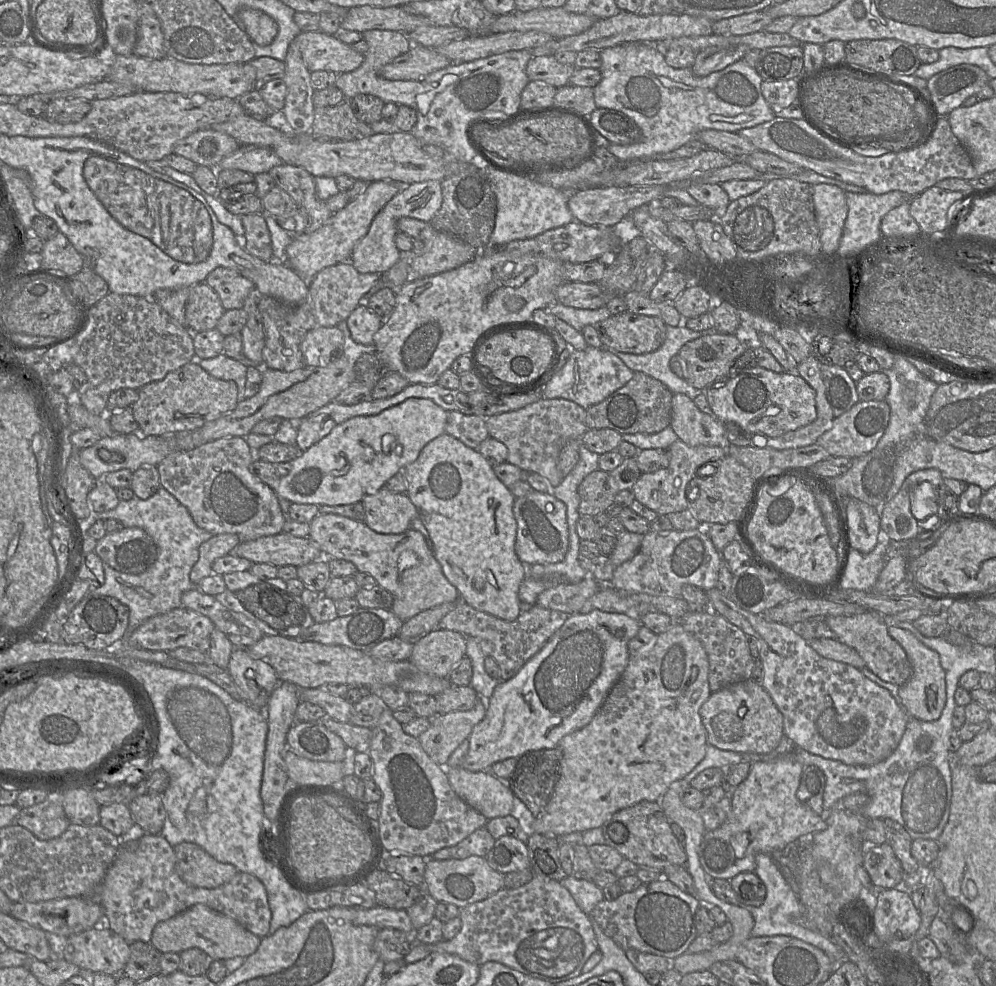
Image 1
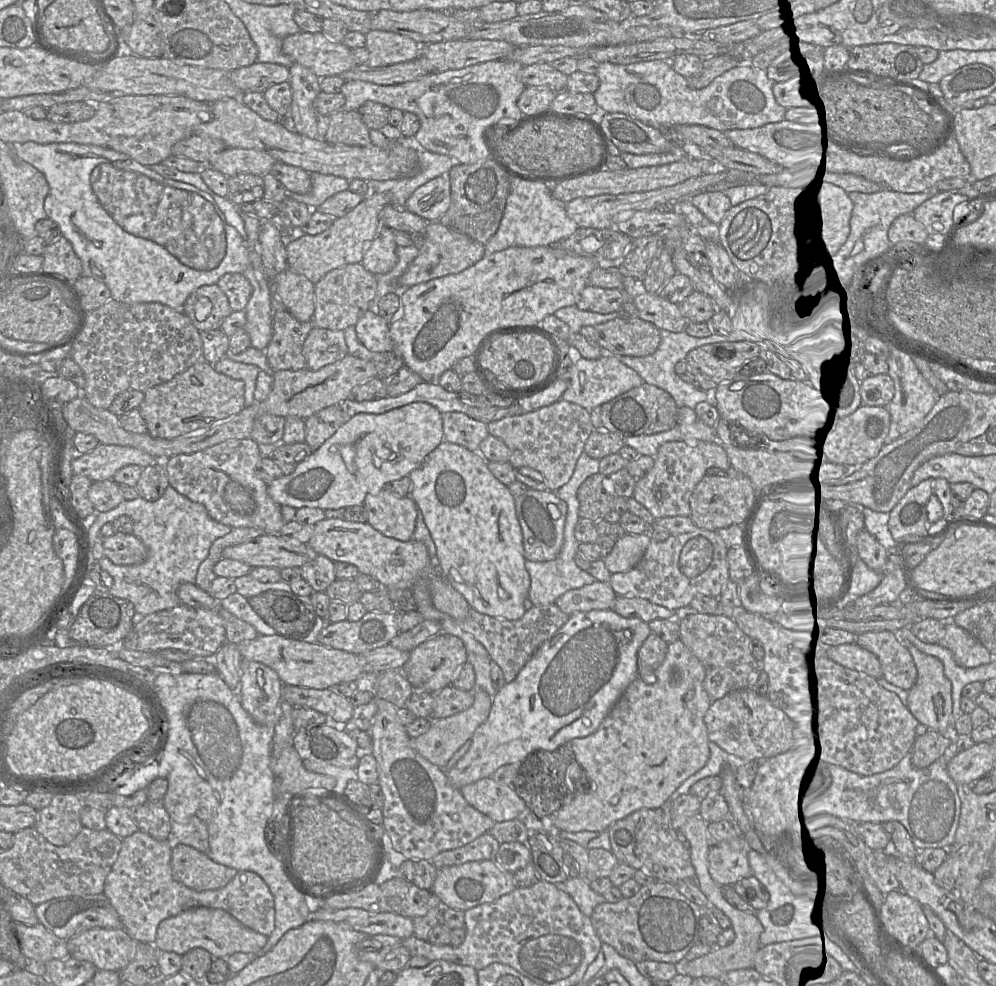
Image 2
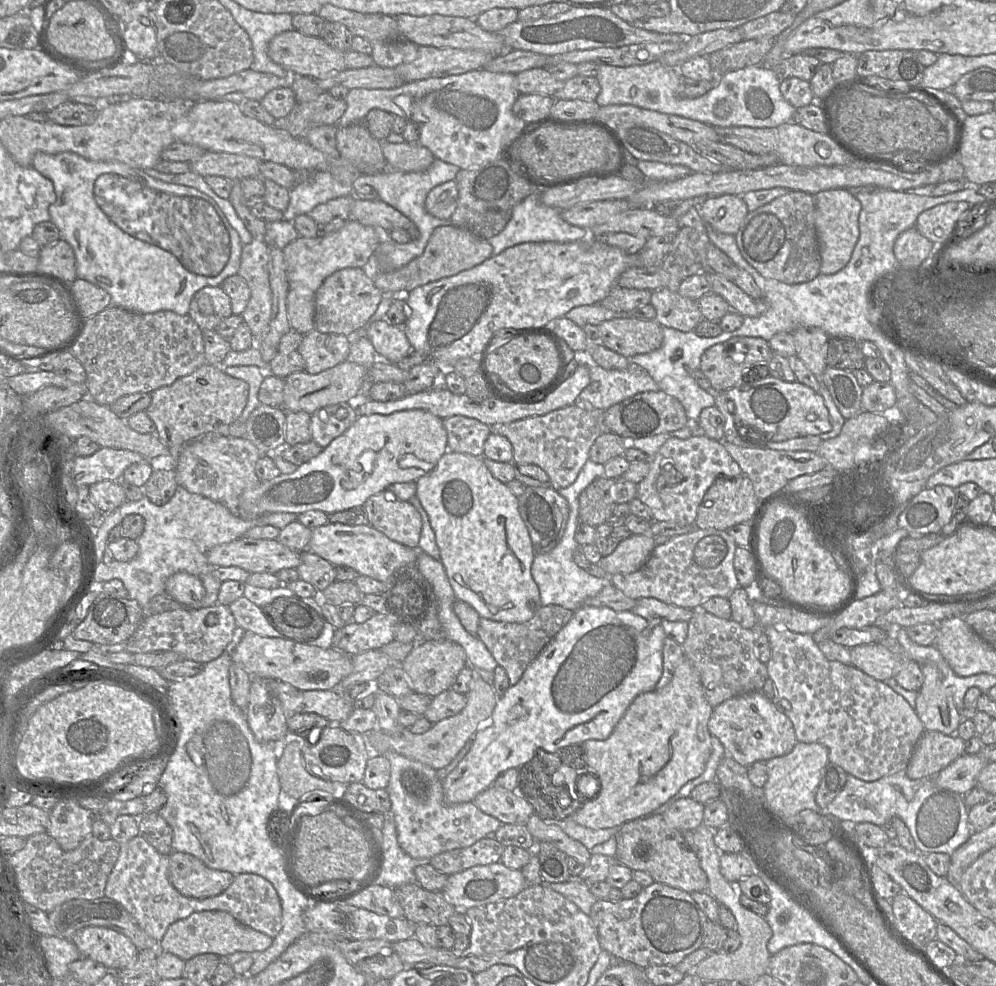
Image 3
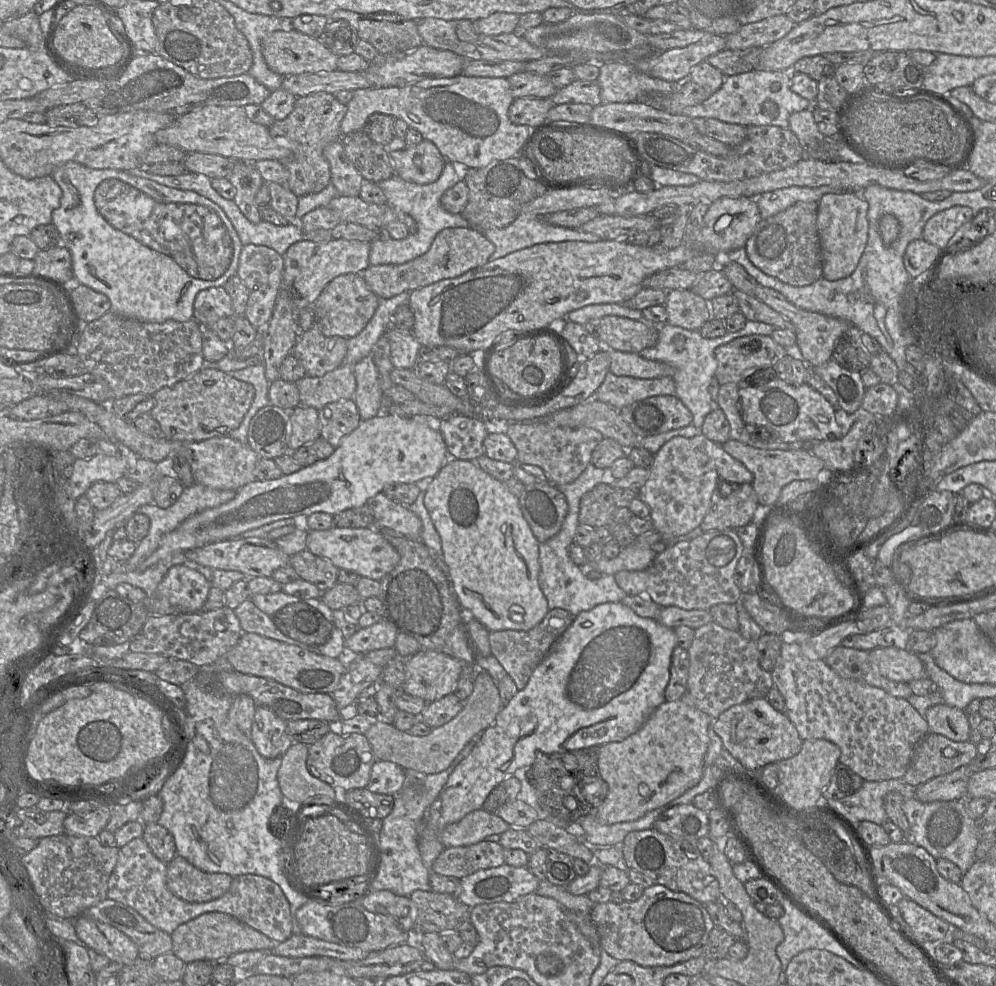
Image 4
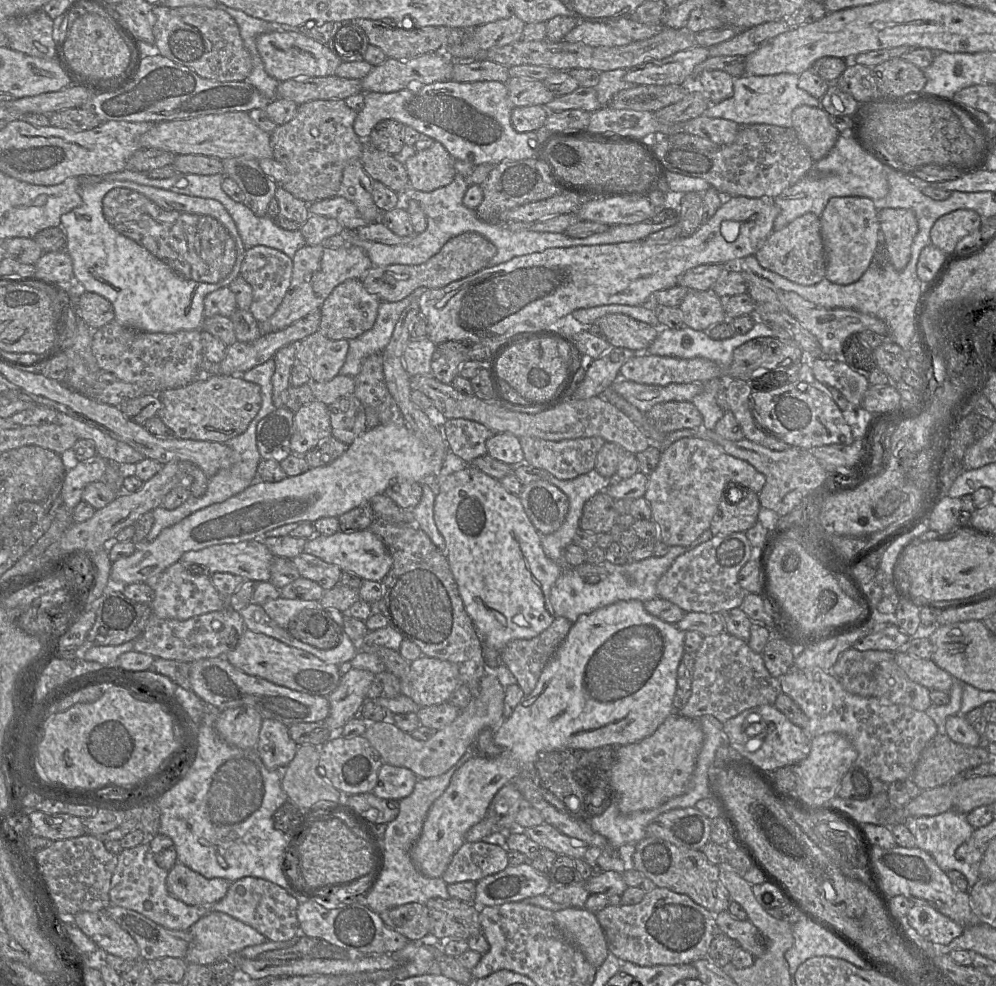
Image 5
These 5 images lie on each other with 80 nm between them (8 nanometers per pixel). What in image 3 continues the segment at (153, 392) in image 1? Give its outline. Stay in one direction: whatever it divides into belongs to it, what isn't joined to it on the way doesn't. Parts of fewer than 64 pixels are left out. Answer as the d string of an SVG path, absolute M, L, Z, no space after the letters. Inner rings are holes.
M207 362L173 384L150 393L151 403L145 412L156 426L155 435L173 453L174 469L177 456L186 444L240 418L248 393L249 386L245 381L227 375L220 366Z

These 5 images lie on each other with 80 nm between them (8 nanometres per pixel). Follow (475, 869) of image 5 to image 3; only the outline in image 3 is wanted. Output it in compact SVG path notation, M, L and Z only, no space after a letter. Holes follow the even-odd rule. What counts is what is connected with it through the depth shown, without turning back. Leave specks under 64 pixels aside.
M484 837L469 847L440 853L429 863L443 874L451 875L473 866L500 862L504 848L497 840Z

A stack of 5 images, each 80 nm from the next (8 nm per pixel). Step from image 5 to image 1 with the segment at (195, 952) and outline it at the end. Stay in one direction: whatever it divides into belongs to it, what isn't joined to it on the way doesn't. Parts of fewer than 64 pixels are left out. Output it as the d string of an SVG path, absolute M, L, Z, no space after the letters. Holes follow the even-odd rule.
M197 903L170 919L158 922L150 942L160 953L180 953L191 948L203 950L210 960L227 960L237 956L247 958L258 949L261 938L205 904Z

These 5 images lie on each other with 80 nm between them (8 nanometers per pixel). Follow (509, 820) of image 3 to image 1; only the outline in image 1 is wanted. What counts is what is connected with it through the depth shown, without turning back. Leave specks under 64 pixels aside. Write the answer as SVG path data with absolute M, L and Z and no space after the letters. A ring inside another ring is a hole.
M462 766L451 767L447 774L455 793L488 820L511 815L515 794L490 772L472 772Z

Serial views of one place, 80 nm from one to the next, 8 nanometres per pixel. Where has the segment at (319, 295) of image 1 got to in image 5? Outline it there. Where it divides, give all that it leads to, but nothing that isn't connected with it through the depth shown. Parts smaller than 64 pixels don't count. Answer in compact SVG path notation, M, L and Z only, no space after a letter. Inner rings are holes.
M348 279L337 285L321 305L318 332L332 340L355 339L373 327L380 303L380 298L368 292L361 279Z

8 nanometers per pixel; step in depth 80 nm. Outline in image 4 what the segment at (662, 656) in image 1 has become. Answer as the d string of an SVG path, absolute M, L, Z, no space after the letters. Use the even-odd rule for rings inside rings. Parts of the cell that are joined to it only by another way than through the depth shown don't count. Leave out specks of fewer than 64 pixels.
M682 699L665 701L652 712L637 732L620 742L601 745L599 747L598 774L605 782L606 795L602 802L594 807L598 821L611 825L637 820L695 786L703 774L704 757L710 742L708 727L712 719L710 715L685 703Z

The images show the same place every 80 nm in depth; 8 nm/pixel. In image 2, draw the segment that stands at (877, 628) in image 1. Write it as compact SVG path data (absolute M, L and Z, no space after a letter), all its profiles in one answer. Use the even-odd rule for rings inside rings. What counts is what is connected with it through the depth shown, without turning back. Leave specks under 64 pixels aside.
M870 631L857 635L856 644L872 652L880 661L883 678L889 683L909 691L917 681L917 669L908 649L891 631Z

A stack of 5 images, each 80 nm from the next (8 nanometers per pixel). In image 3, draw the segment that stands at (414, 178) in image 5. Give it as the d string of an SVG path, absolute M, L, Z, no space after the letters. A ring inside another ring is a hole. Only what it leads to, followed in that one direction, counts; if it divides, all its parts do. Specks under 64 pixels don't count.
M380 142L388 169L419 172L426 170L435 160L433 153L419 143Z

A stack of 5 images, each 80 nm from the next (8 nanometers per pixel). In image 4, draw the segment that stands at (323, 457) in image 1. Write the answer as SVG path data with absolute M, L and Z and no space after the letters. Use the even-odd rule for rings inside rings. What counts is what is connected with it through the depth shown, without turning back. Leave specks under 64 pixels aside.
M377 415L374 418L362 420L353 432L341 439L338 447L329 458L275 480L251 482L239 489L236 496L227 503L189 517L175 530L166 533L157 549L133 571L144 571L173 552L185 552L209 543L239 538L248 530L259 528L274 521L298 516L307 517L313 513L328 513L334 516L345 510L361 507L391 484L429 482L451 458L435 421L439 421L439 419L400 415Z

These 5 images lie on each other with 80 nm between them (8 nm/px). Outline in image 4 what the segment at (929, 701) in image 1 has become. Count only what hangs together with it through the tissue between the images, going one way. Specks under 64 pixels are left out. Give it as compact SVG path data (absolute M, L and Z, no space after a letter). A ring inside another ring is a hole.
M936 704L930 707L925 715L930 733L941 734L952 741L969 740L971 727L967 715L947 704Z

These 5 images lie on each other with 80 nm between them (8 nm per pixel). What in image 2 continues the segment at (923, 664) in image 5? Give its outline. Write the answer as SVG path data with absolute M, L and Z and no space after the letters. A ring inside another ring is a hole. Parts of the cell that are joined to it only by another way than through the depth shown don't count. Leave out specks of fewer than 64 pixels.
M856 643L832 644L831 657L848 668L863 672L875 679L883 676L877 656Z

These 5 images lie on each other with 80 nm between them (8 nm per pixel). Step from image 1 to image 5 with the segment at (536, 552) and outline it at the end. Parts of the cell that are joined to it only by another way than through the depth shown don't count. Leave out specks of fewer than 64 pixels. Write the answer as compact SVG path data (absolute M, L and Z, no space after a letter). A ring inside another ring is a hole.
M546 480L523 486L519 498L524 510L540 535L557 531L569 511L569 498Z

